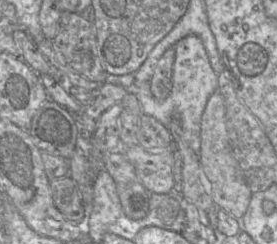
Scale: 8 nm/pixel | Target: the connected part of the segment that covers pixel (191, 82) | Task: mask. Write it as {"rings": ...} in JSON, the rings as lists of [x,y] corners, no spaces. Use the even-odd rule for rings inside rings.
{"rings":[[[195,35],[186,36],[174,45],[174,49],[176,54],[173,65],[172,89],[166,99],[157,100],[153,96],[150,89],[150,81],[134,83],[131,88],[126,89],[126,92],[133,93],[137,96],[143,114],[154,117],[166,128],[172,120],[178,120],[181,126],[181,137],[187,142],[187,144],[196,154],[199,154],[201,147],[201,118],[210,96],[218,90],[218,74],[215,73],[214,69],[212,68],[204,44],[199,37]]]}

